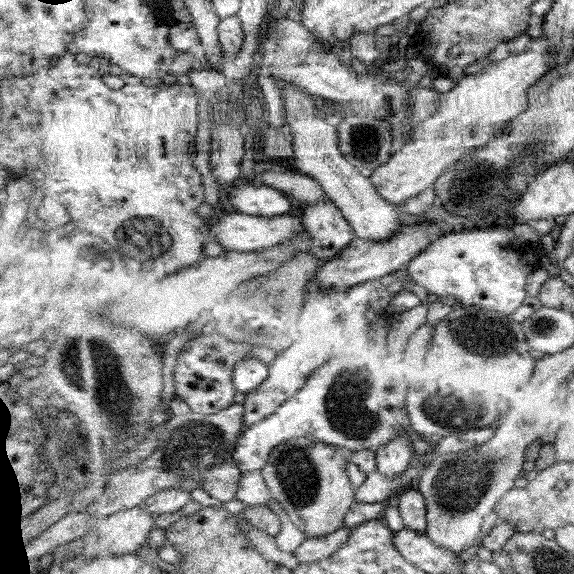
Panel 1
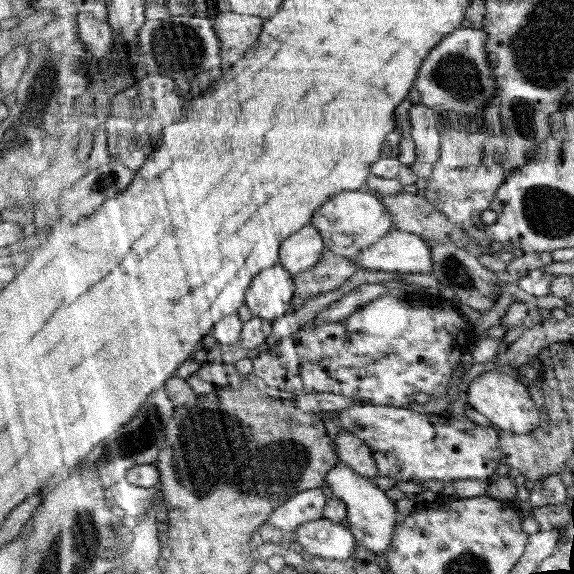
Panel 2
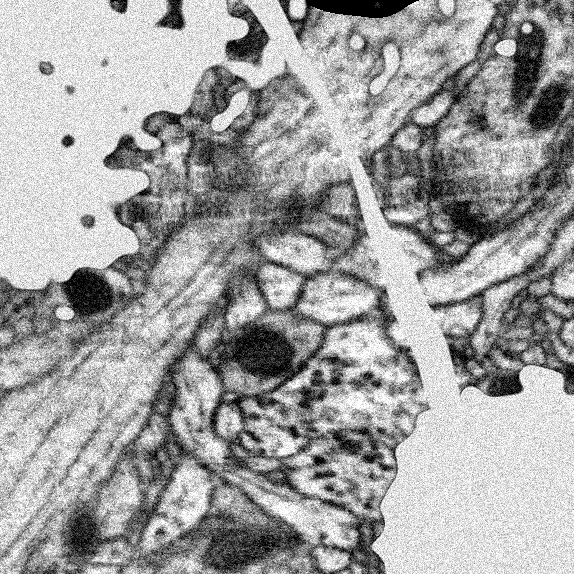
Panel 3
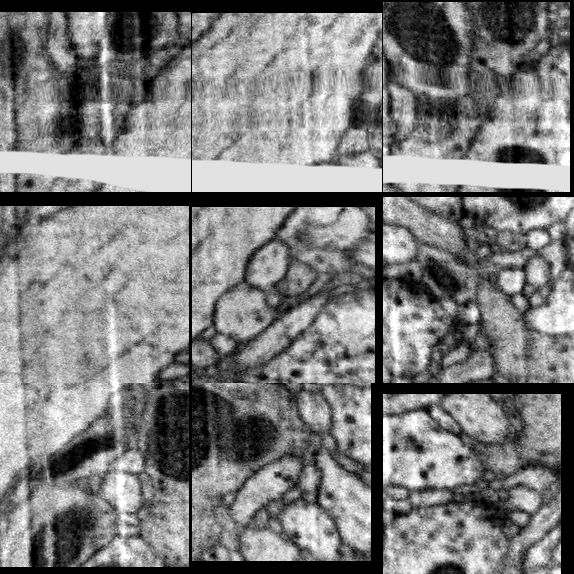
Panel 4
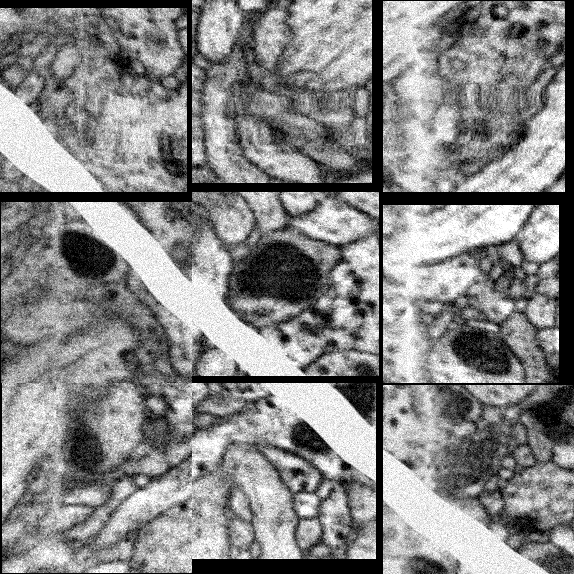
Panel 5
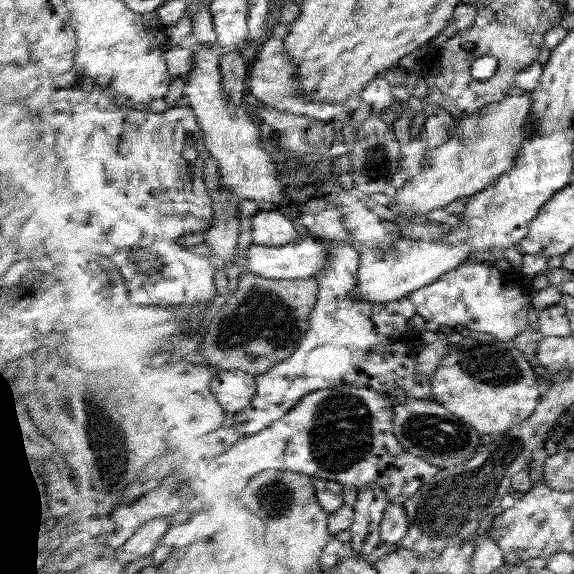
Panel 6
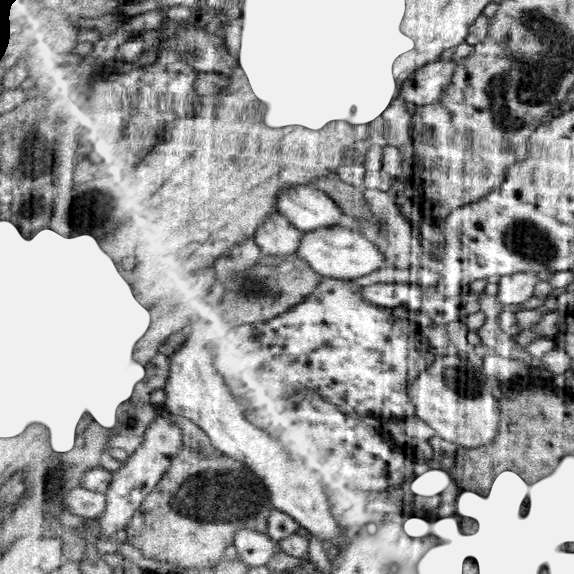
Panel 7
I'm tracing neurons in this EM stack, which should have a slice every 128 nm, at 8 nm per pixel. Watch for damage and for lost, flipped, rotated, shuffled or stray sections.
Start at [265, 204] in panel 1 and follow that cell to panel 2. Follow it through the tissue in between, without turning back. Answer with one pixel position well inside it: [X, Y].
[301, 252]

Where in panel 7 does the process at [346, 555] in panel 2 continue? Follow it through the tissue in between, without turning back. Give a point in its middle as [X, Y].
[255, 549]

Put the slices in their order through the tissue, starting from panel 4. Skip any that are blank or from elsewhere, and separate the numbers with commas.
4, 2, 7, 3, 5, 6, 1

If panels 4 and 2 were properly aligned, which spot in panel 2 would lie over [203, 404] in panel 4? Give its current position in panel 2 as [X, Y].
[235, 426]

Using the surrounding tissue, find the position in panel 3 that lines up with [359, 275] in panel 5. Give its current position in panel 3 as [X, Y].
[336, 350]

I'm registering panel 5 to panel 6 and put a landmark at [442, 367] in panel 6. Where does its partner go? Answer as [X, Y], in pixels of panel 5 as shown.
[434, 345]

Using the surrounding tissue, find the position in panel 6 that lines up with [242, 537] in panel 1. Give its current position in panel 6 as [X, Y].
[232, 571]

